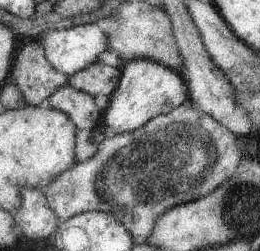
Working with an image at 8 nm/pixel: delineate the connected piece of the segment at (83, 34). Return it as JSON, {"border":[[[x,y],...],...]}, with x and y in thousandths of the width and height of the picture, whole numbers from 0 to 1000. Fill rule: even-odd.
{"border":[[[369,92],[315,96],[227,120],[169,120],[146,163],[169,187],[185,251],[258,303],[285,299],[300,283],[346,267],[354,251],[381,243],[381,219],[415,195],[415,147],[385,108],[369,104]]]}

